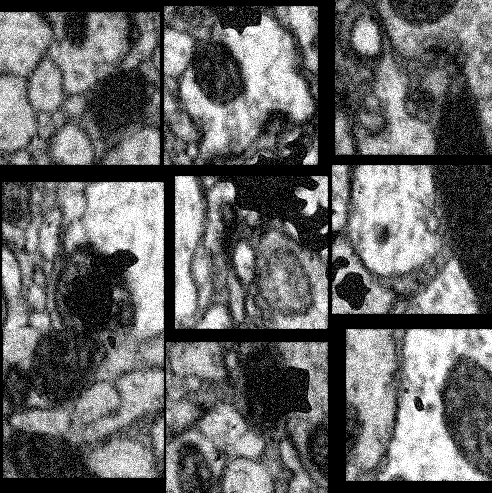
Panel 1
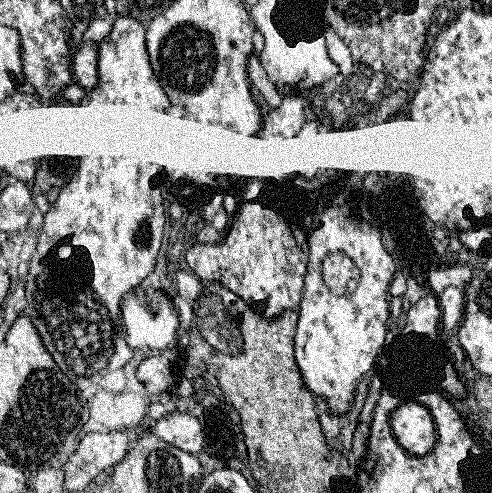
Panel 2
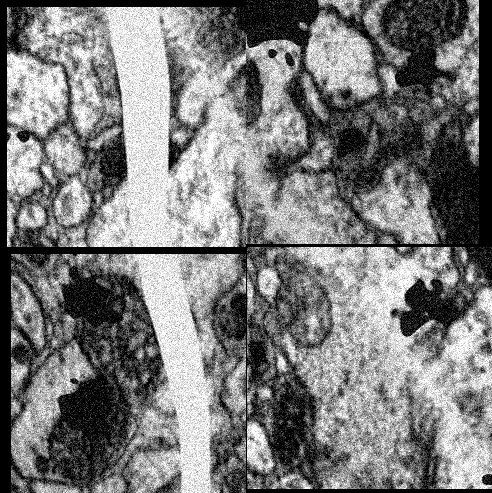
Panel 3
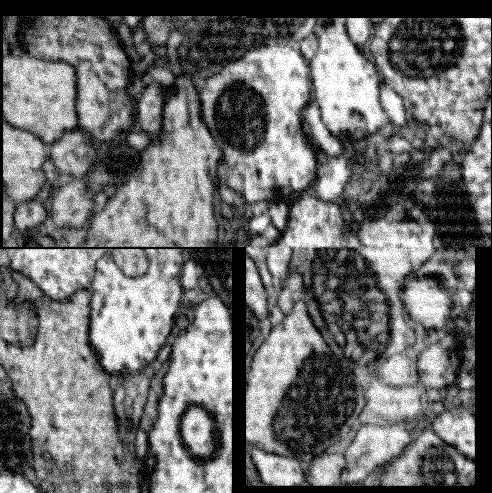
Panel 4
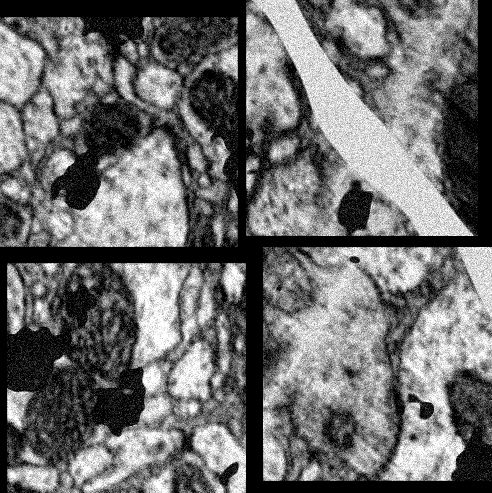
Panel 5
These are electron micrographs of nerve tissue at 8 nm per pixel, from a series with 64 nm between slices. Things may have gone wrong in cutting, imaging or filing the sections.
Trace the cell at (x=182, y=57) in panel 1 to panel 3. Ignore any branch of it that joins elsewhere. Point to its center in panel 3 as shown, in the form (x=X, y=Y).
(x=194, y=95)

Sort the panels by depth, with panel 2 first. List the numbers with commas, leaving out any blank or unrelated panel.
2, 4, 3, 5, 1

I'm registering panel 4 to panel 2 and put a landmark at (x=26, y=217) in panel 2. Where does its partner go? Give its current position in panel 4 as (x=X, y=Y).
(x=82, y=213)

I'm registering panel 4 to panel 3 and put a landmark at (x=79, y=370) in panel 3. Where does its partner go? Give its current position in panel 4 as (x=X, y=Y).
(x=302, y=346)

